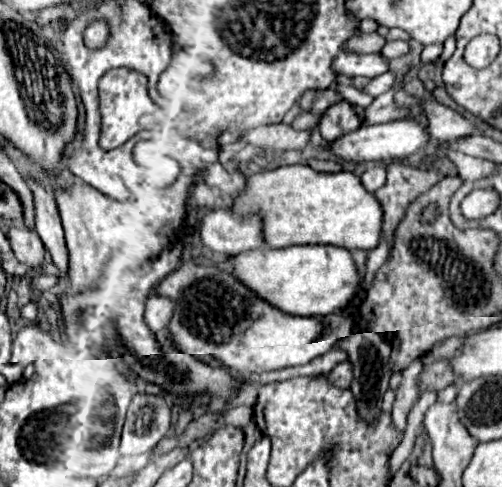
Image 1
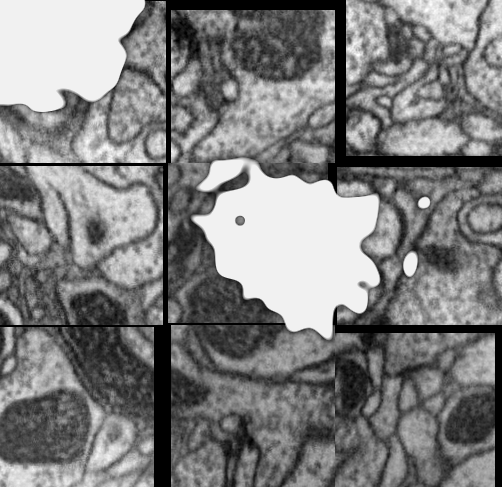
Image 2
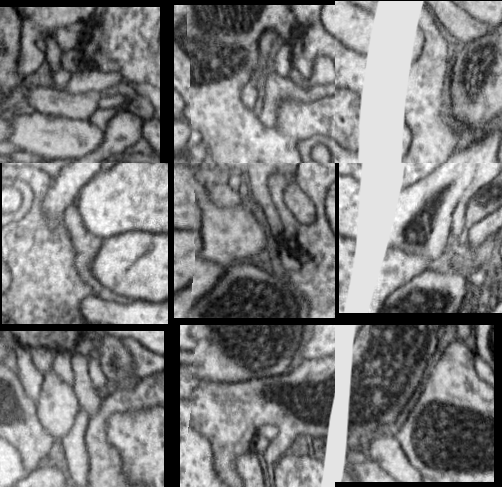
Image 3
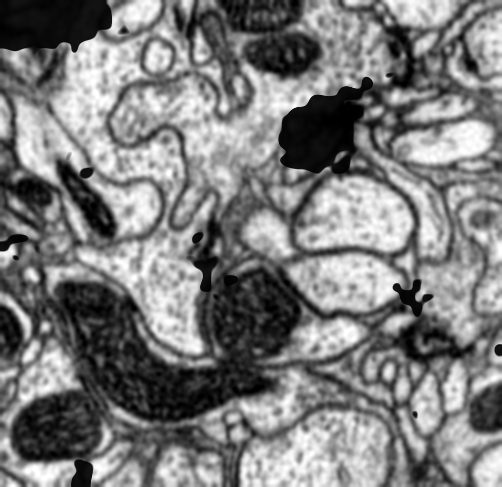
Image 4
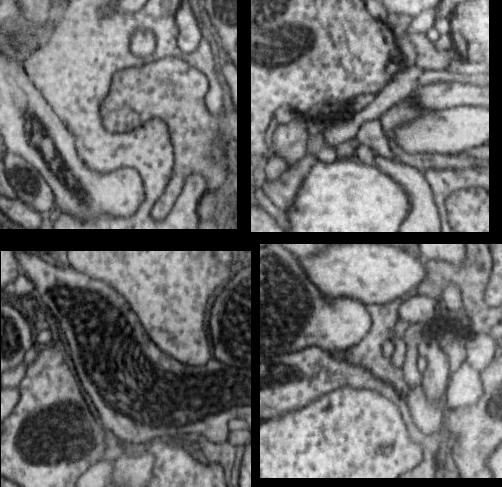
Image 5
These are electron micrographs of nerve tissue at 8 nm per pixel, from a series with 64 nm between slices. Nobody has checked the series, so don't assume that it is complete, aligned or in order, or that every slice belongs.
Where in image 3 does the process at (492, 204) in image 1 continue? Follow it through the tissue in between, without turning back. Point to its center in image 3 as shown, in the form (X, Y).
(6, 200)

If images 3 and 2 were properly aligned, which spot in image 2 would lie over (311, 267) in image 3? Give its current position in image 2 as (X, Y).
(175, 262)

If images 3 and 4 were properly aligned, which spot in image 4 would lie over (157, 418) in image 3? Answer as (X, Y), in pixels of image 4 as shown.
(329, 427)

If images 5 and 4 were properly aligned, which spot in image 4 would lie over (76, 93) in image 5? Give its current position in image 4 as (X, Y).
(90, 108)

